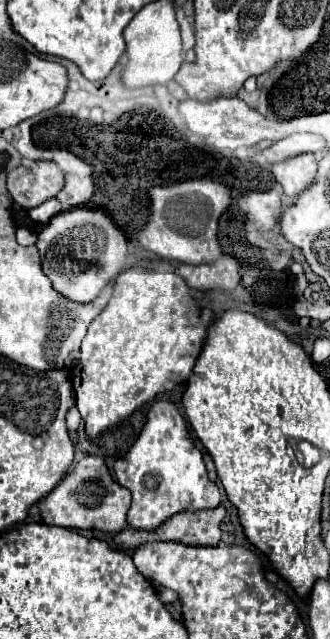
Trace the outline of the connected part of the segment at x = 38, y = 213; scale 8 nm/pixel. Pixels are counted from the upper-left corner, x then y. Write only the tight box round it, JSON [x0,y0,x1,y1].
[28,198,62,224]

